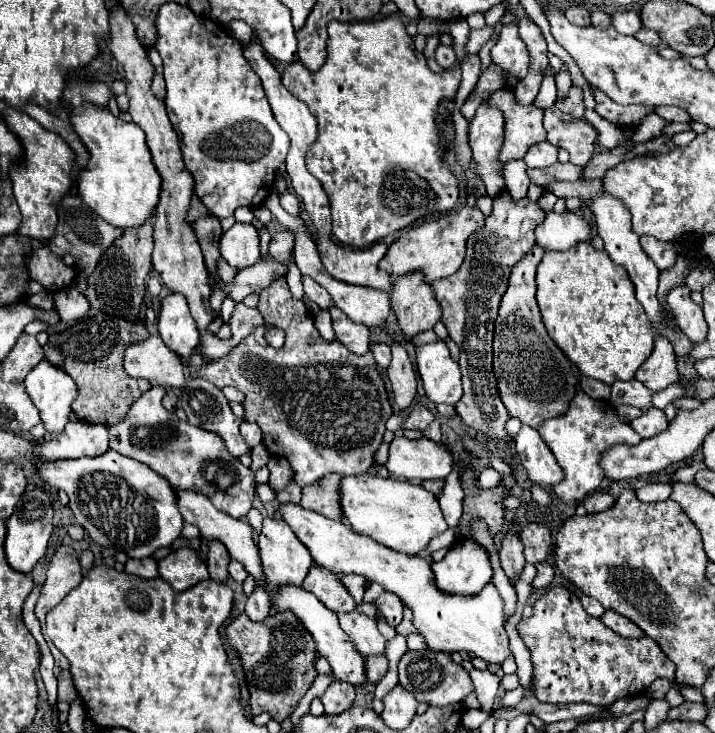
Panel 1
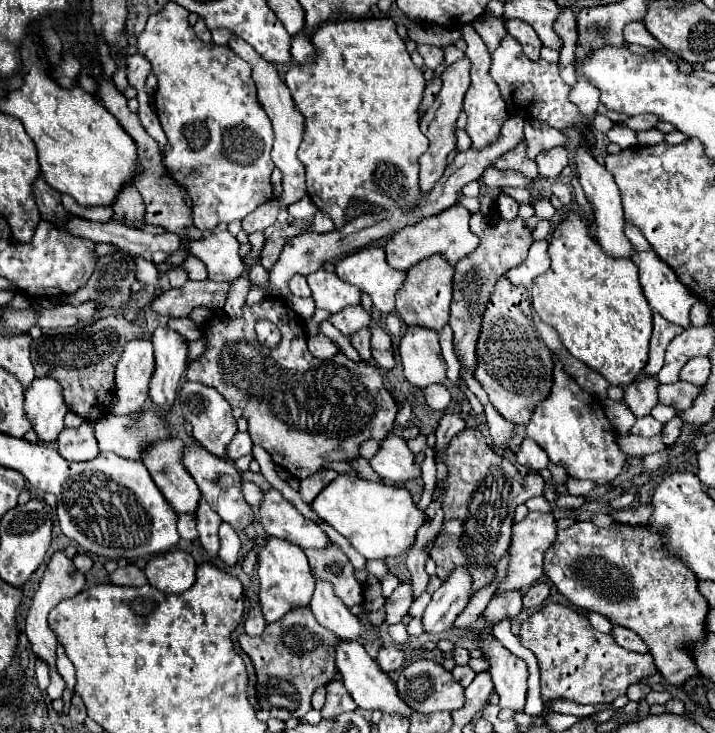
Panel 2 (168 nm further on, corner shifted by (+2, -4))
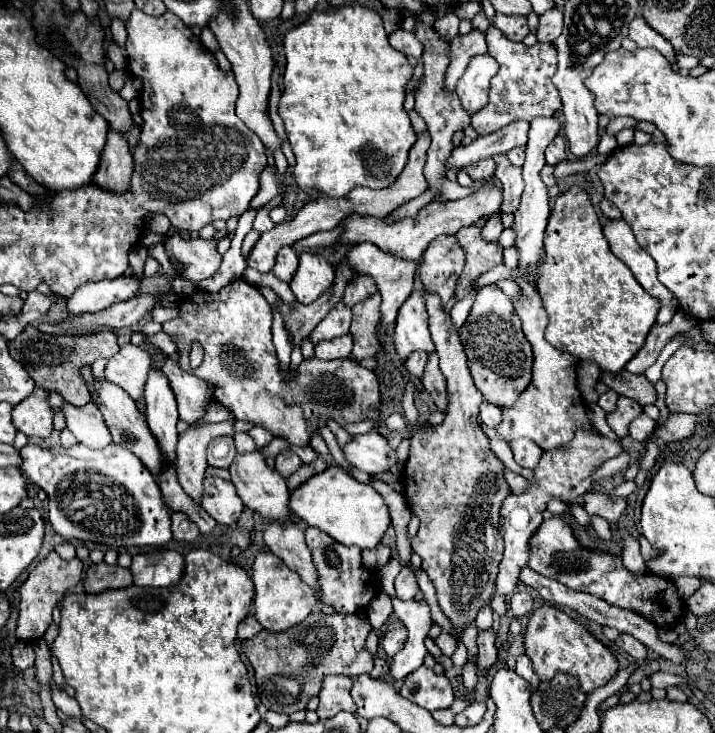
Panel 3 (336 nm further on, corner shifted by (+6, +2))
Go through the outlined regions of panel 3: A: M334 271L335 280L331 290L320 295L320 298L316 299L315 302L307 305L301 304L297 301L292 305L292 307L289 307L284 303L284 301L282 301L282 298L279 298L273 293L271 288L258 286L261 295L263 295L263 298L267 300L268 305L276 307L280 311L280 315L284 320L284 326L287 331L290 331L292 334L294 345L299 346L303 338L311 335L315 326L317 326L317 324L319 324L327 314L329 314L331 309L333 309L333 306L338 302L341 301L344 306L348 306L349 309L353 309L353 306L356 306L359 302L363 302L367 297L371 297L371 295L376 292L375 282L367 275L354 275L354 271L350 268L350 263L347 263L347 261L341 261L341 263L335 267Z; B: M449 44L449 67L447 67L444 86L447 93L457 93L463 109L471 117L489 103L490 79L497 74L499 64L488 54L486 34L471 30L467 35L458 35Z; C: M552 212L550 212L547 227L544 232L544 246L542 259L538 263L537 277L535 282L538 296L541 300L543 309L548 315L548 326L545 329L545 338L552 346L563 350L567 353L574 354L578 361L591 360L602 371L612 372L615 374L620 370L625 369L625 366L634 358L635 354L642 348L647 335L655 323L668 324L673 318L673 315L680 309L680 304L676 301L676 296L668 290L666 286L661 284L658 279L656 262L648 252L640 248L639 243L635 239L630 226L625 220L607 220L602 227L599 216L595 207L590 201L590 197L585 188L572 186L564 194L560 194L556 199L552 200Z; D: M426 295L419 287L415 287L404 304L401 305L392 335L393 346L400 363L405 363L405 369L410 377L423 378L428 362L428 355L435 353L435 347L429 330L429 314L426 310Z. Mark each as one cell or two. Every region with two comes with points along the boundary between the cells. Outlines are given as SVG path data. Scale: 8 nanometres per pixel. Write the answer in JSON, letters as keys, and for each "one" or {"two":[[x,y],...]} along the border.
{"A":{"two":[[354,275],[346,284],[341,300]]},"B":{"two":[[487,53],[477,54],[468,62],[466,69],[458,79],[454,89],[455,92]]},"C":{"two":[[603,227],[602,234],[610,250],[628,267],[636,281],[658,302],[656,322]]},"D":{"two":[[427,355],[424,351],[416,350],[408,357],[405,363]]}}

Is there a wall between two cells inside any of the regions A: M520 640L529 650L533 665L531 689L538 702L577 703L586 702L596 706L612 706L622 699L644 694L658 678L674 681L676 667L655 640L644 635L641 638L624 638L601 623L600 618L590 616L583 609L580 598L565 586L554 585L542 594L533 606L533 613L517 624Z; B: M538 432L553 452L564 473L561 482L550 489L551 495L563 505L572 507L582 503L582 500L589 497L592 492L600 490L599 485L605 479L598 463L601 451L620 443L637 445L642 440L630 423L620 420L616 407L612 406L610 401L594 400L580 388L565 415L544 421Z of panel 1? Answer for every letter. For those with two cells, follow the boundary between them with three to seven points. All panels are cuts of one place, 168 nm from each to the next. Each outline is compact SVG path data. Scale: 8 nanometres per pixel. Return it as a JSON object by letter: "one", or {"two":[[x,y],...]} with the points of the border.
{"A":"one","B":"one"}

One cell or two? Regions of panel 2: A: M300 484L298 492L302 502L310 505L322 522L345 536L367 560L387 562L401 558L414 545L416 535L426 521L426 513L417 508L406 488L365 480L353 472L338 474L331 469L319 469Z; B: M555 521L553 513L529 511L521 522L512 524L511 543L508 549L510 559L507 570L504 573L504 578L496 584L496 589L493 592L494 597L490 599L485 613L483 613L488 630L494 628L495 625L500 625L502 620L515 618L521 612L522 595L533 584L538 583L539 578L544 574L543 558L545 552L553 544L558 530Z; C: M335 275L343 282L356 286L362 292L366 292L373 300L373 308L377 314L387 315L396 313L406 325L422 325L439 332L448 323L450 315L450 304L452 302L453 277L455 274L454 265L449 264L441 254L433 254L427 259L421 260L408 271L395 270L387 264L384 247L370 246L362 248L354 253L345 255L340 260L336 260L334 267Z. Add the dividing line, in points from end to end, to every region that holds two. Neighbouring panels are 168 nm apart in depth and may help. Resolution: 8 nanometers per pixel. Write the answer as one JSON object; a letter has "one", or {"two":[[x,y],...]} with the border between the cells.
{"A":{"two":[[338,474],[310,502],[310,505]]},"B":{"two":[[523,593],[520,590],[512,590],[494,595]]},"C":{"two":[[406,271],[402,284],[395,294],[394,308],[396,312]]}}

